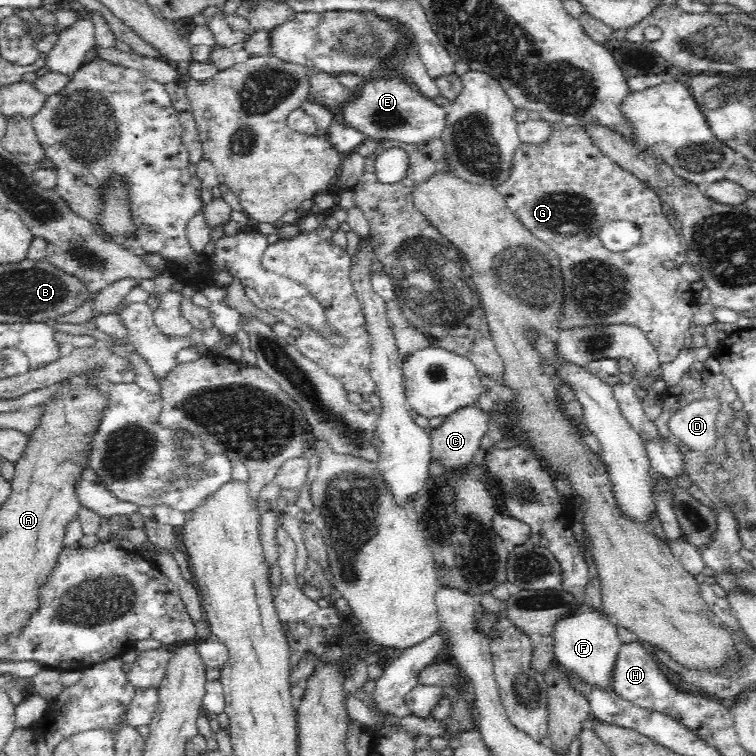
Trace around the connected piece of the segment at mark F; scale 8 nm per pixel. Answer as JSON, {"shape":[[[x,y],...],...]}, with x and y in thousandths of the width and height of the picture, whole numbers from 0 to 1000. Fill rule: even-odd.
{"shape":[[[774,800],[767,807],[759,807],[757,815],[735,824],[735,832],[729,840],[733,844],[734,873],[750,889],[761,892],[769,905],[776,905],[779,910],[795,915],[813,915],[810,889],[824,853],[817,845],[816,829],[806,823],[799,811]]]}

